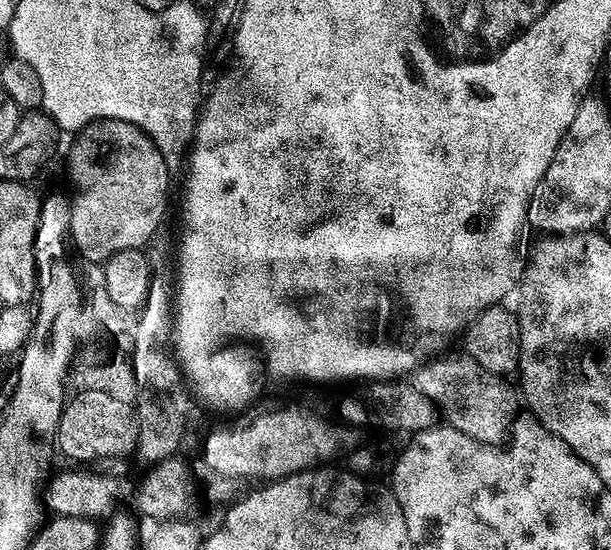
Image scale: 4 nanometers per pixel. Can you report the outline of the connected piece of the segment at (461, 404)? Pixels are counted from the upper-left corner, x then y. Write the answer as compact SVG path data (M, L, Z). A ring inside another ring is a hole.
M458 351L451 357L439 355L413 374L412 383L437 407L445 424L485 445L501 446L511 436L519 416L520 397L510 390L510 381L484 371L476 359ZM503 440L503 441L502 441Z

